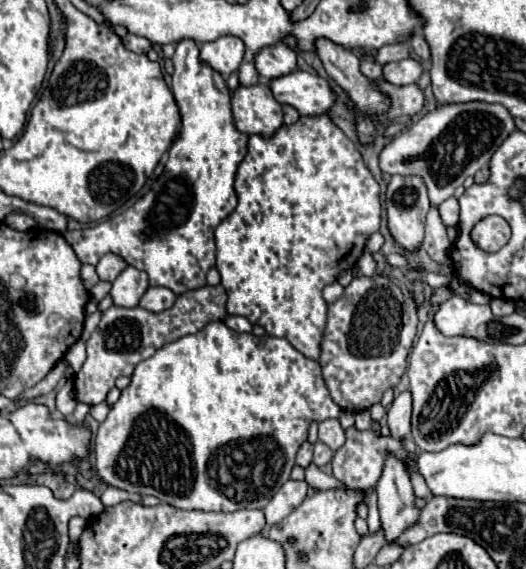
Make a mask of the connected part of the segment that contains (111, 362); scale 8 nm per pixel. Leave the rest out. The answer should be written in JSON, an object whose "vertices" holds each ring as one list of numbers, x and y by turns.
{"vertices":[[203,286,199,290,191,290,181,294,171,310,153,314,139,306,135,308,119,308,111,306,101,314,101,322,97,330,87,340,87,360,79,374,75,374,75,396,79,402,95,406,105,402,111,388,115,388,115,380,119,376,131,376,133,368,141,362,153,356,157,348,163,348,165,344,179,340,181,336,197,334,205,324,211,324,213,320,225,320,225,302,227,292,223,286]]}

